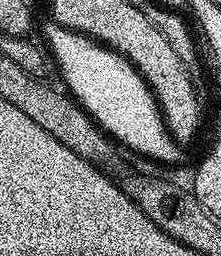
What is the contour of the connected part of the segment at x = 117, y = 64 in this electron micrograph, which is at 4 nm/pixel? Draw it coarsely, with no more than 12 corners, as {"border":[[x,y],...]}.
{"border":[[98,44],[67,91],[117,143],[181,160],[146,80]]}

